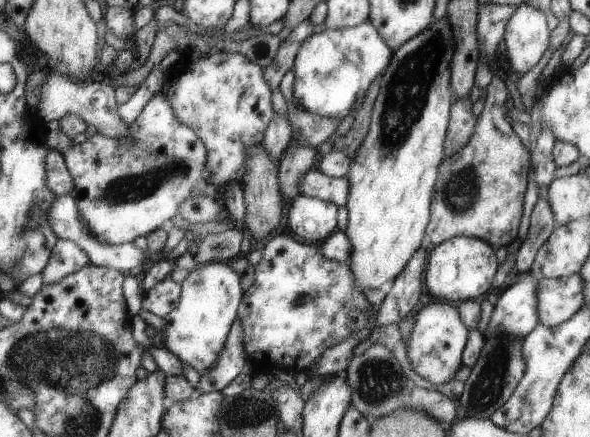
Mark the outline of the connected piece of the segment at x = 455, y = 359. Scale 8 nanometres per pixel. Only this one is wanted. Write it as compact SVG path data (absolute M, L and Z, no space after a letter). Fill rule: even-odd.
M443 301L427 304L415 314L407 338L405 351L410 368L420 378L424 378L432 384L444 384L444 382L454 379L455 373L462 366L461 352L467 339L467 332L457 308Z

